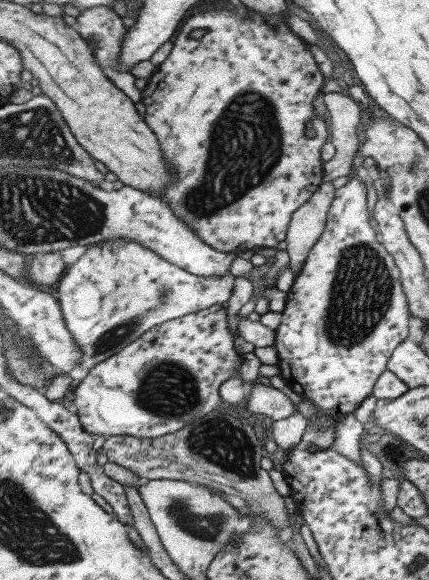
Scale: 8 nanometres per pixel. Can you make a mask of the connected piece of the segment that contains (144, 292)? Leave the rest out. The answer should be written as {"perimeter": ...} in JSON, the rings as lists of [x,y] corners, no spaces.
{"perimeter":[[[109,238],[99,244],[89,246],[79,259],[64,270],[57,287],[57,301],[61,315],[73,342],[82,351],[80,367],[91,370],[97,363],[118,353],[123,347],[135,341],[141,333],[155,325],[162,324],[187,313],[207,309],[211,305],[225,305],[231,297],[235,276],[225,272],[221,276],[197,276],[165,261],[159,254],[141,246],[139,243],[122,241],[121,238]]]}

